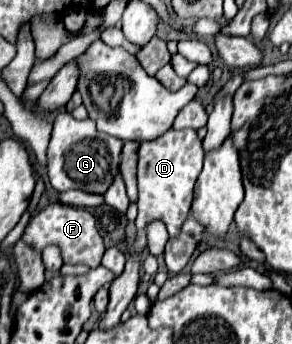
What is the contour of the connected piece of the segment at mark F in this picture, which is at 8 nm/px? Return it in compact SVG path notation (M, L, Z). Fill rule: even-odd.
M50 203L46 209L38 211L30 219L22 239L26 239L26 243L30 243L30 247L38 247L40 251L46 245L58 245L62 249L64 263L84 263L88 267L98 267L100 259L104 255L104 243L96 229L96 219L92 217L92 213L88 209L66 207L60 203Z

